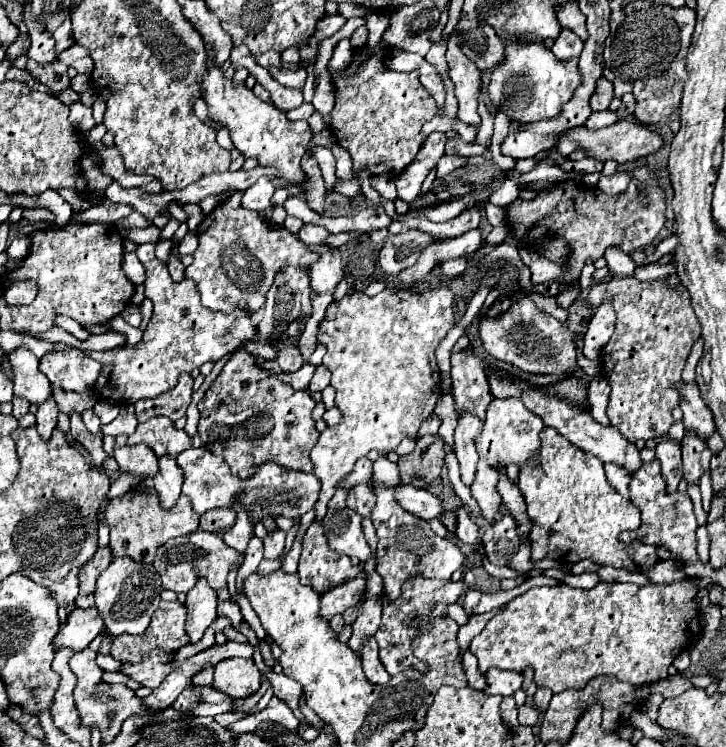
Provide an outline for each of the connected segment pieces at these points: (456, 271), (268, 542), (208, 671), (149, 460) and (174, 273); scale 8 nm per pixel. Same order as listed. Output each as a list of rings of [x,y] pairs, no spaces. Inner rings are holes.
[[[461,256],[457,260],[451,260],[447,262],[447,276],[459,276],[463,274],[467,268],[467,258],[466,256]]]
[[[275,530],[275,532],[267,532],[267,536],[263,538],[265,544],[265,558],[277,558],[283,548],[285,548],[285,532],[283,530]]]
[[[213,666],[211,668],[203,668],[201,672],[197,672],[193,676],[193,686],[199,688],[199,686],[207,686],[207,688],[213,688]]]
[[[145,444],[115,446],[115,460],[117,460],[121,472],[131,472],[131,474],[143,476],[143,478],[153,478],[155,470],[159,470],[155,452]]]
[[[171,254],[171,258],[167,260],[167,266],[170,276],[175,280],[175,282],[181,282],[181,280],[185,278],[185,266],[177,256]]]

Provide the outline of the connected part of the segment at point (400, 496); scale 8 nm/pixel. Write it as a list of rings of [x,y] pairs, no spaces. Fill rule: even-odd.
[[[399,486],[399,488],[395,488],[395,498],[405,510],[409,510],[411,514],[415,514],[415,516],[419,516],[423,520],[441,518],[441,514],[445,512],[443,500],[433,496],[431,492],[427,492],[423,488]]]

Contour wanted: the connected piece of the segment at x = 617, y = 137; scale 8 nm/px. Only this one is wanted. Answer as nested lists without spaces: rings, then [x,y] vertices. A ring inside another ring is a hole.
[[[621,120],[613,126],[601,128],[601,130],[587,130],[585,126],[579,126],[575,130],[567,130],[567,134],[571,140],[575,140],[591,158],[599,158],[599,160],[617,160],[619,164],[627,164],[633,162],[635,158],[645,158],[649,154],[655,154],[663,148],[665,140],[663,136],[659,136],[657,132],[653,132],[649,126],[633,122],[633,120]]]

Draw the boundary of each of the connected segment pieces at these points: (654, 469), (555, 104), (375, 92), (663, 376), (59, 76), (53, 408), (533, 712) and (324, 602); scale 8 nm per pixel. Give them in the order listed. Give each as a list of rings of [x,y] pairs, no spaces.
[[[657,460],[645,462],[629,482],[631,502],[637,502],[641,510],[641,526],[633,532],[625,532],[619,540],[631,544],[633,540],[645,540],[651,546],[667,546],[681,562],[697,560],[695,552],[695,514],[689,494],[667,494],[667,482],[661,474],[661,464]]]
[[[507,40],[505,58],[491,72],[489,98],[495,108],[503,110],[513,124],[527,124],[545,118],[555,118],[565,102],[573,98],[575,88],[581,84],[581,74],[577,66],[579,58],[557,60],[553,52],[543,42],[525,42],[525,40]]]
[[[365,46],[361,50],[355,50],[351,64],[343,72],[335,72],[327,68],[331,74],[331,82],[335,86],[335,106],[329,116],[331,118],[329,126],[337,144],[351,154],[353,174],[357,172],[369,172],[371,176],[399,174],[415,160],[419,148],[425,142],[425,136],[421,134],[421,126],[429,122],[437,112],[433,96],[419,82],[419,70],[403,72],[403,74],[393,72],[391,68],[387,68],[387,52],[383,50],[385,46],[373,46],[373,48]]]
[[[617,276],[611,282],[595,284],[587,294],[591,308],[599,308],[607,292],[615,296],[613,306],[617,312],[615,334],[601,352],[601,376],[611,382],[607,416],[611,426],[619,428],[631,442],[661,438],[673,424],[671,410],[679,406],[677,384],[681,382],[685,360],[701,336],[701,324],[691,308],[687,290],[671,288],[667,280],[641,282],[633,276]]]
[[[55,58],[53,62],[45,64],[45,66],[43,66],[43,64],[37,64],[37,62],[33,62],[33,60],[29,60],[29,62],[27,62],[27,70],[31,72],[31,76],[33,76],[37,82],[49,86],[49,88],[55,90],[55,92],[61,92],[61,90],[69,88],[67,66],[61,64],[57,58]]]
[[[53,398],[45,400],[39,406],[35,416],[37,416],[37,430],[39,430],[39,434],[43,434],[43,438],[49,438],[51,430],[57,426],[57,414],[59,414],[59,410],[57,410],[57,404]]]
[[[523,704],[519,706],[519,724],[523,726],[535,726],[539,720],[539,710],[531,704]]]
[[[355,578],[349,580],[333,590],[329,590],[327,594],[321,596],[321,606],[319,606],[319,614],[325,620],[331,620],[335,614],[345,612],[351,606],[357,606],[361,600],[361,594],[365,590],[365,580],[363,578]]]

